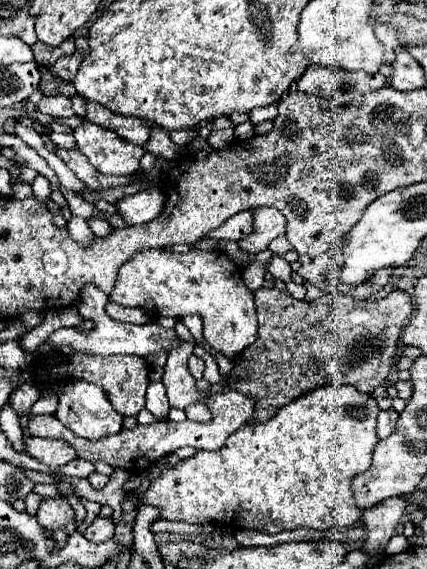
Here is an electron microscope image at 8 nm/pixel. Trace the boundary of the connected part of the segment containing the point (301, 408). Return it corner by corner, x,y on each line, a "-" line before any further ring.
321,385
319,389
307,391
303,397
297,397
295,401
291,401
289,405
281,407
269,421
265,423
247,423
243,425
243,429
235,431
231,437
227,437
225,445
219,451
197,451
193,457
179,461
175,467
169,467
165,471
161,471
161,475
157,479
151,481
147,493
143,497
139,497
139,503
149,503
149,505
157,505
161,507
161,519
175,519
175,521
187,521
187,523
217,523
221,527
231,527
231,529
255,529
255,531
263,531
263,533
281,533
281,531
293,531
299,527
305,529
343,529
343,527
351,527
361,519
361,509
355,505
353,501
353,491
351,491
351,479
359,473
363,473
365,469
369,469
371,465
371,453
377,445
377,401
367,395
367,393
359,393
355,387
351,385

